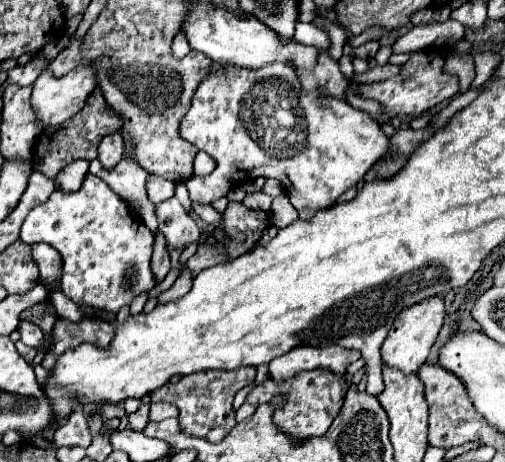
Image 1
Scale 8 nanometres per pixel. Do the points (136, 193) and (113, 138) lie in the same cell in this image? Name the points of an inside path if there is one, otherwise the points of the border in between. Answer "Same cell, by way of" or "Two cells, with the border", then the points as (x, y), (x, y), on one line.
Two cells, with the border (97, 158), (100, 160), (104, 168), (106, 168), (107, 170), (111, 170), (125, 156)

